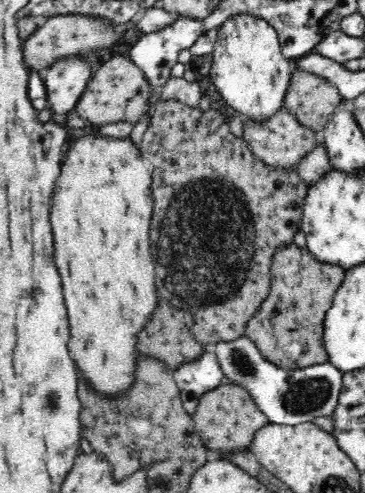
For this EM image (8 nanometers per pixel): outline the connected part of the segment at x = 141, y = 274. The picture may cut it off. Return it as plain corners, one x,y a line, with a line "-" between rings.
98,129
82,132
64,150
49,212
55,242
54,261
61,276
70,340
68,349
79,373
101,396
121,396
136,369
135,334
143,329
158,296
150,256
150,230
154,212
152,172
139,144
128,136
106,136

